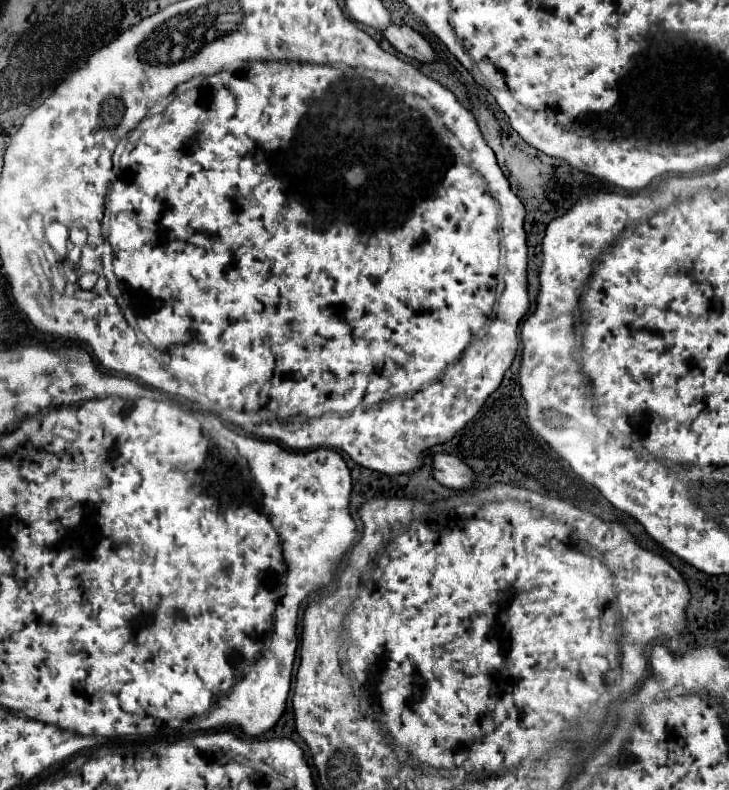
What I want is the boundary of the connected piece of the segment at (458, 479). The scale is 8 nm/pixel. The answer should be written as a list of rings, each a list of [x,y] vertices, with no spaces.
[[[439,453],[433,457],[433,477],[451,489],[469,489],[475,481],[475,473],[459,457]]]

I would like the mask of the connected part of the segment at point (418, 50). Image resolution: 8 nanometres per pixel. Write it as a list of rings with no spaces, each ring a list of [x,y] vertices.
[[[391,25],[383,31],[383,35],[399,53],[419,63],[433,63],[437,59],[437,53],[433,51],[433,47],[407,25]]]

